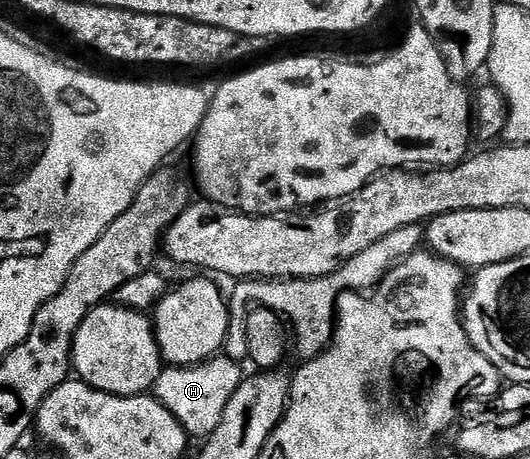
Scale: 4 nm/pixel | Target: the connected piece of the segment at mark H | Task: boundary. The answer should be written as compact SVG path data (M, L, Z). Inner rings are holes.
M219 353L212 359L205 359L193 367L163 366L160 377L152 388L154 398L180 421L191 440L205 441L210 434L220 425L220 417L224 417L224 409L228 401L232 401L232 393L242 383L244 371L241 371L230 359L225 359L225 354Z

